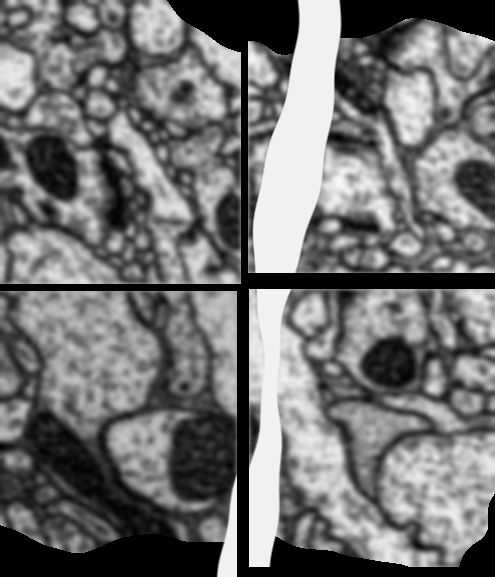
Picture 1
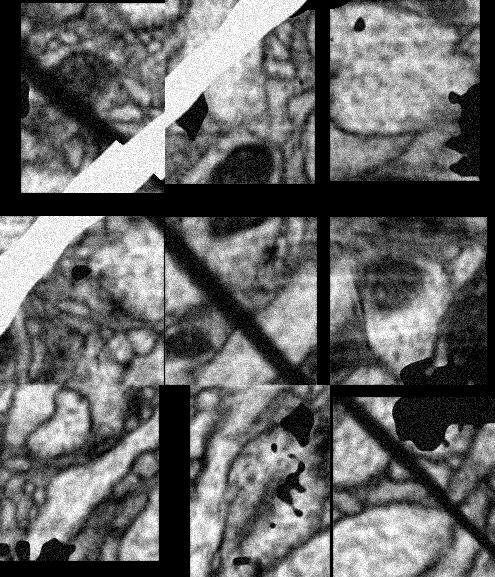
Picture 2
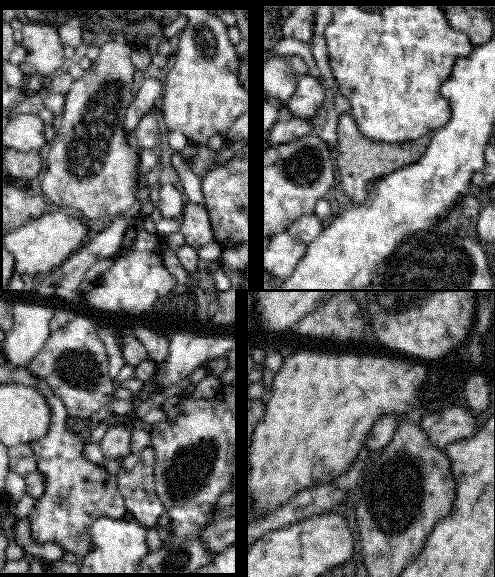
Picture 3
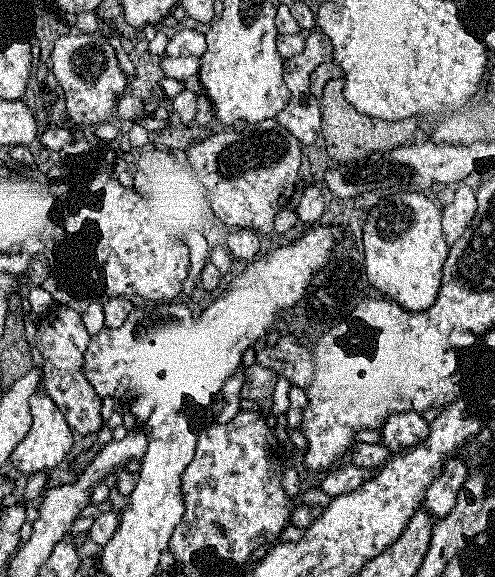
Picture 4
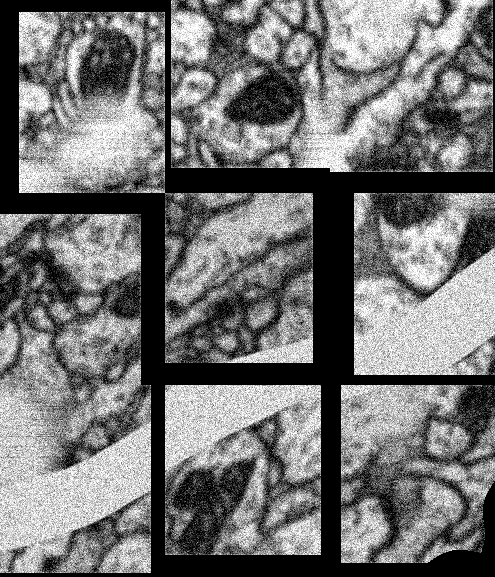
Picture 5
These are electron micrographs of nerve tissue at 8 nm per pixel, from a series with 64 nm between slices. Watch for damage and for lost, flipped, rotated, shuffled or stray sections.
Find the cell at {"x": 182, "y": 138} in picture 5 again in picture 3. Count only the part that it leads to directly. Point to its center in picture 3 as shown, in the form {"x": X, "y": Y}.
{"x": 171, "y": 204}

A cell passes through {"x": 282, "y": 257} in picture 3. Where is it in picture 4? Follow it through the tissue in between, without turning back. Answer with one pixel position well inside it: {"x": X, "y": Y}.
{"x": 245, "y": 245}

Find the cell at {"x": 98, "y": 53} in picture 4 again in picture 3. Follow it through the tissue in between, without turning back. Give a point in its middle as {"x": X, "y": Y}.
{"x": 91, "y": 168}

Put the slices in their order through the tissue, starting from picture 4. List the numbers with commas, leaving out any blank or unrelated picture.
4, 2, 5, 1, 3

